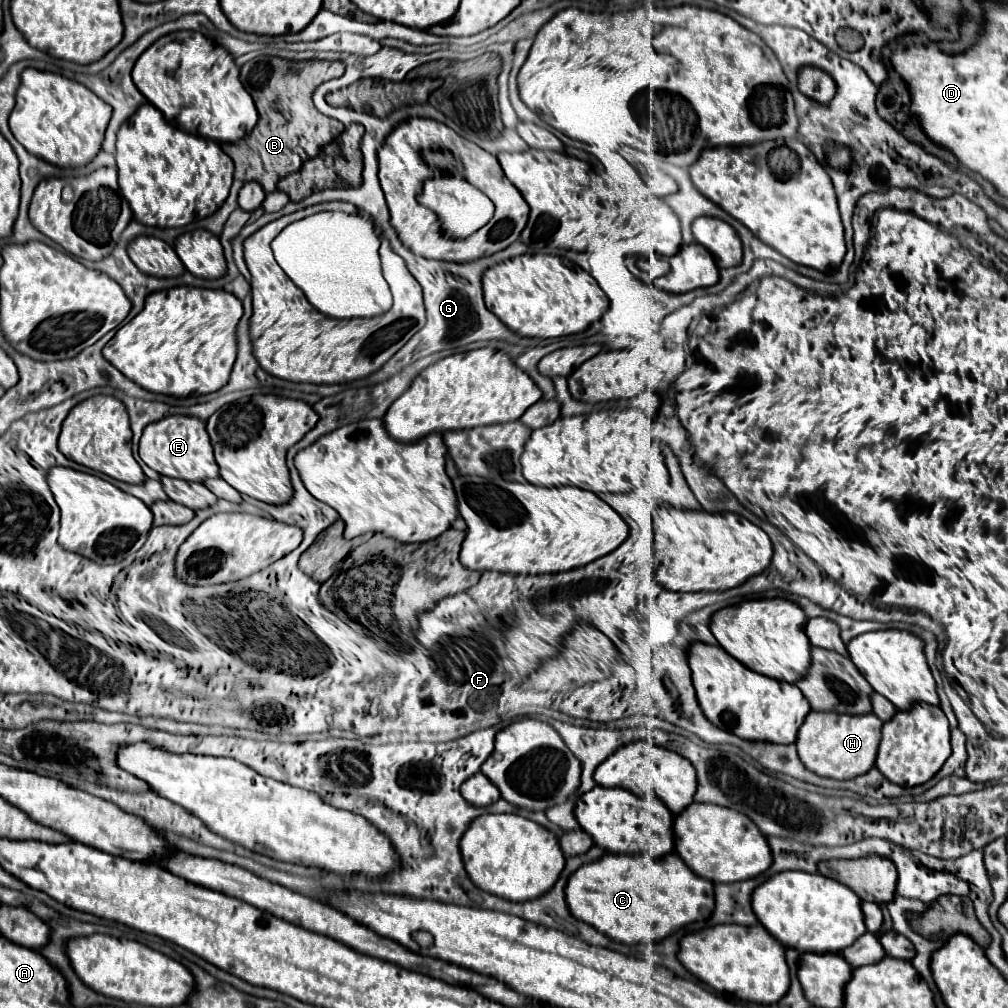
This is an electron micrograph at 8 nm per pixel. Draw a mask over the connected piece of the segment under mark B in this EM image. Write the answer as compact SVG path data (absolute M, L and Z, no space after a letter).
M255 57L241 67L241 81L253 97L259 121L251 133L235 143L219 143L235 163L235 179L257 181L265 191L275 191L277 183L301 169L301 165L321 153L333 141L343 123L319 113L311 103L311 93L317 83L343 75L343 61L287 61L277 57Z

